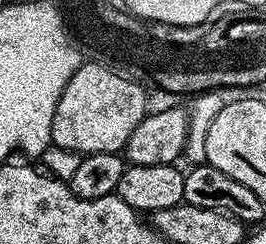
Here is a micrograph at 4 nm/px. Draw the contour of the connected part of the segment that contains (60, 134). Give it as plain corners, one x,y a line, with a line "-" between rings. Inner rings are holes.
91,61
76,69
60,93
60,101
52,117
51,144
76,151
81,156
121,152
128,137
132,137
132,129
136,129
148,113
145,89
126,77
123,72

